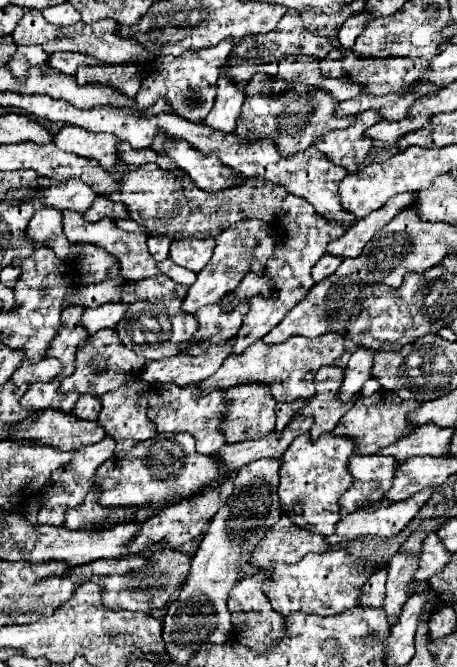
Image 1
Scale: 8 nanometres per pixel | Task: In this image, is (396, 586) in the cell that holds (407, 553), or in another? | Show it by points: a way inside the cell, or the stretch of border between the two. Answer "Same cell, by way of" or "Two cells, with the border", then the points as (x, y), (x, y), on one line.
Same cell, by way of (402, 577)

